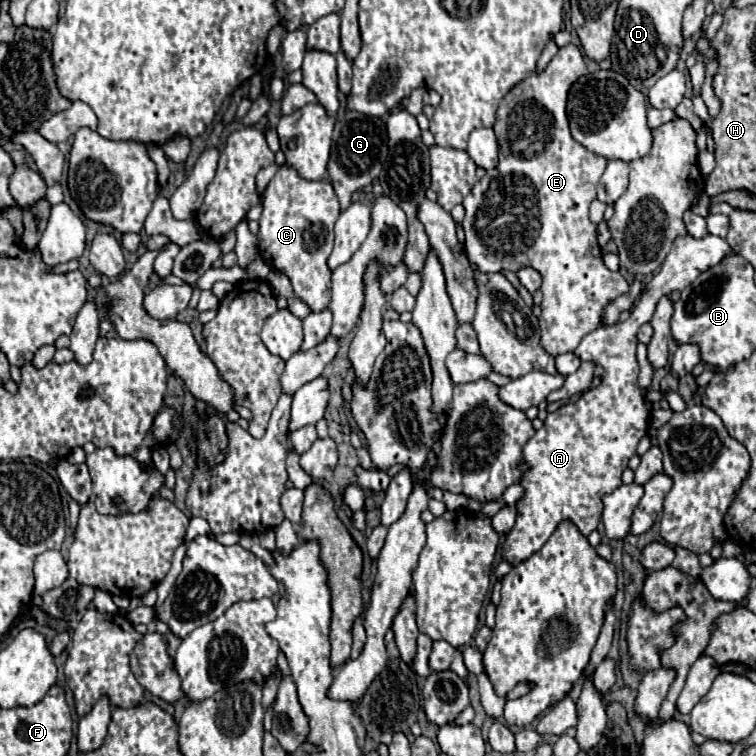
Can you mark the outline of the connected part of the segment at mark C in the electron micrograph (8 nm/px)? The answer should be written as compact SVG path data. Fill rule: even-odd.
M287 165L279 167L265 189L257 233L263 257L271 257L273 267L289 277L295 295L305 301L311 311L323 311L331 301L331 269L327 259L333 251L333 225L339 211L339 199L329 181L307 181Z

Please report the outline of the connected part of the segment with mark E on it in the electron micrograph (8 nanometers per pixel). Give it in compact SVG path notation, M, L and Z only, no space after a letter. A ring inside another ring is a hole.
M569 43L557 51L541 75L533 73L505 95L493 125L499 141L499 163L479 179L477 189L481 193L481 201L477 207L467 207L463 219L465 253L479 271L519 271L521 267L533 267L541 273L541 345L553 357L573 351L583 335L599 327L603 307L629 291L629 283L621 273L613 273L603 265L601 247L597 243L597 225L589 221L589 205L597 197L597 183L607 167L607 159L587 151L569 133L565 113L567 91L581 75L587 75L587 65L581 51Z

